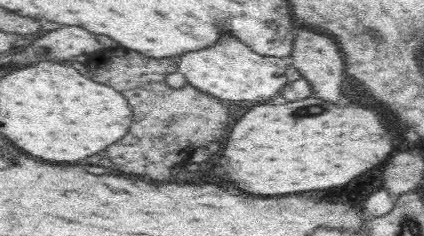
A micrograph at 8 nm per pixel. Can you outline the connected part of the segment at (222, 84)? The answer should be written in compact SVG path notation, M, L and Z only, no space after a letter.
M227 39L225 43L219 43L219 47L209 47L207 51L195 51L195 53L183 55L177 63L177 71L185 75L191 87L203 93L209 93L226 103L229 101L263 103L280 93L288 82L285 69L289 62L285 58L271 59L257 55L240 41Z

